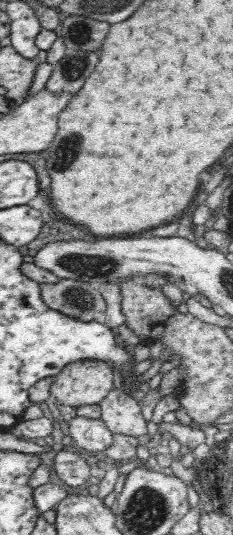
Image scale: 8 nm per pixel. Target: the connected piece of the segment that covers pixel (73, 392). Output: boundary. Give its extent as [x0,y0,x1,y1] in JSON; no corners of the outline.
[50,360,114,407]

